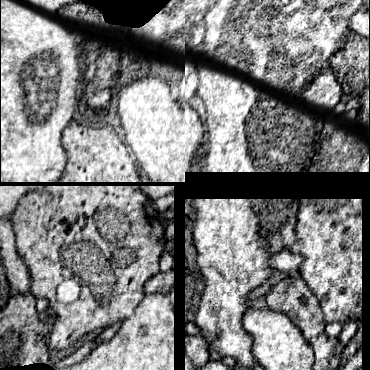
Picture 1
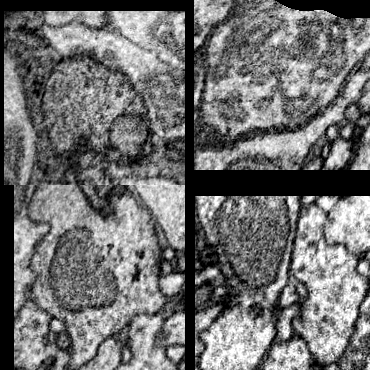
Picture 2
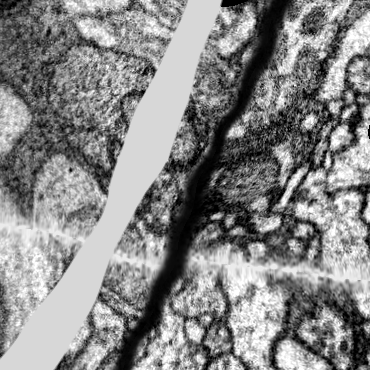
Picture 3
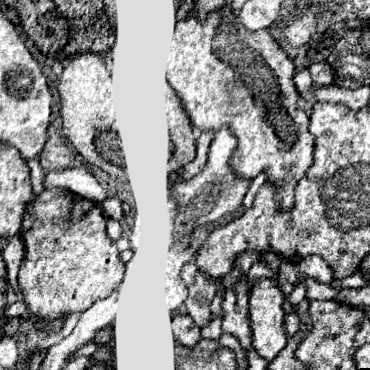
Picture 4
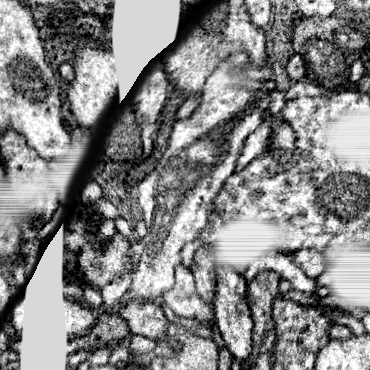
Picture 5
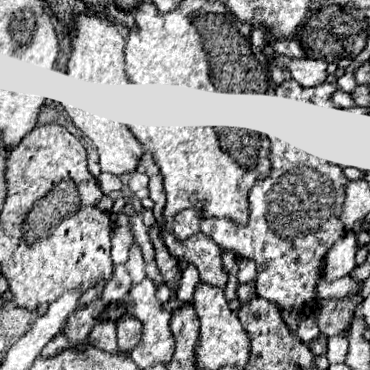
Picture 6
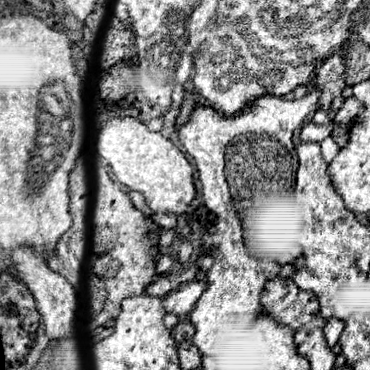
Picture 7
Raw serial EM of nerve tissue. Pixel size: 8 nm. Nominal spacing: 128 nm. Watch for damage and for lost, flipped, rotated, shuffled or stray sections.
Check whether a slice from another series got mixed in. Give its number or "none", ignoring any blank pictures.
none

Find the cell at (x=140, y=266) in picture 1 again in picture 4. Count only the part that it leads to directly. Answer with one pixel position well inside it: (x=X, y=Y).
(x=69, y=265)

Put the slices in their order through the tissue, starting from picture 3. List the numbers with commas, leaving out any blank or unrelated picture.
3, 2, 7, 1, 6, 4, 5

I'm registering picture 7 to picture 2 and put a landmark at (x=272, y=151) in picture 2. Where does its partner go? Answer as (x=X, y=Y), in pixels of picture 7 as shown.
(x=266, y=133)

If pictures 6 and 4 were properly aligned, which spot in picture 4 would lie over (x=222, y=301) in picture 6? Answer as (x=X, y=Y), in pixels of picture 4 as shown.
(x=287, y=299)

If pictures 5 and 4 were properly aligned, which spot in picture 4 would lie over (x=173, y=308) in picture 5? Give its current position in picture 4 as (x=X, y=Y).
(x=189, y=311)

